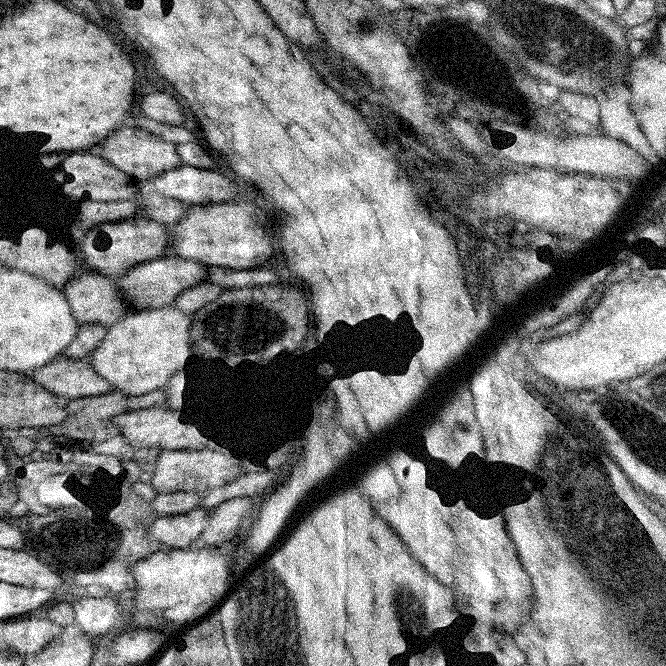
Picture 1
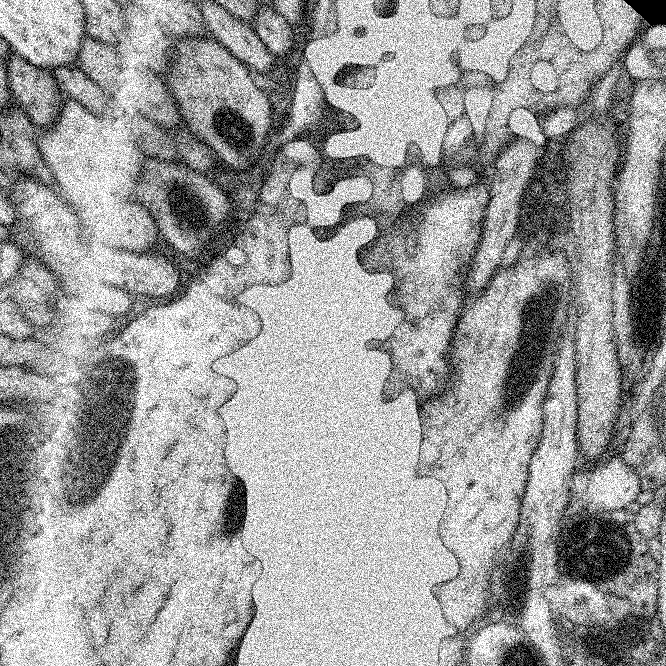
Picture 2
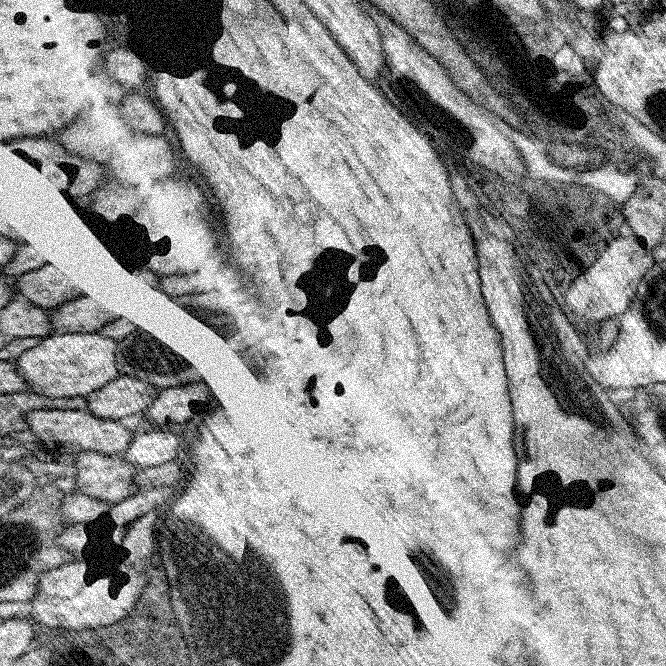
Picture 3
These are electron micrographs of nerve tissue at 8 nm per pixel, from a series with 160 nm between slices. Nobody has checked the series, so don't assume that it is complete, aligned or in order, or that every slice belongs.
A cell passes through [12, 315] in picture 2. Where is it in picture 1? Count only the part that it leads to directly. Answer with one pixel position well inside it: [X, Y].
[169, 503]

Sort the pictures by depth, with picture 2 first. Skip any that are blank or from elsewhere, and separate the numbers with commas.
2, 3, 1

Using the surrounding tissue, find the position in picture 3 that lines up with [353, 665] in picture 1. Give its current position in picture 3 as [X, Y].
[357, 651]

